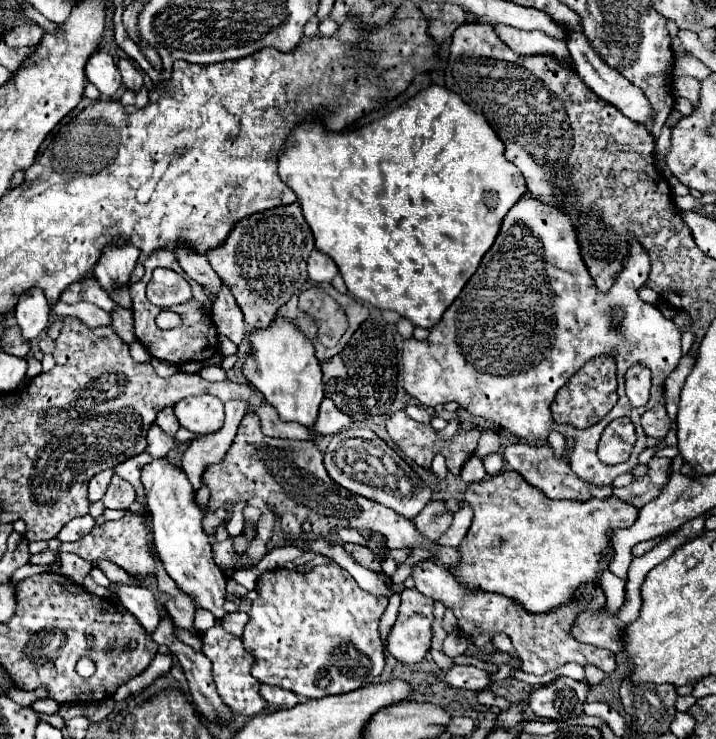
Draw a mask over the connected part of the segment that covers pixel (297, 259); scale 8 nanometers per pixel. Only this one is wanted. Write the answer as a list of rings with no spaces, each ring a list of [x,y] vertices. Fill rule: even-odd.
[[[292,203],[240,219],[226,237],[224,247],[216,247],[206,257],[218,277],[232,289],[246,323],[252,329],[264,329],[272,323],[276,311],[298,289],[302,289],[304,281],[308,279],[306,259],[310,257],[312,249],[312,231],[300,211],[300,205]]]

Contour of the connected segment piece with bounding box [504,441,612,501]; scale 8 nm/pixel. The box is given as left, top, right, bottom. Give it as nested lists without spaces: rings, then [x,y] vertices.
[[[566,441],[566,453],[558,459],[558,457],[554,457],[554,451],[552,451],[552,447],[548,447],[548,443],[540,445],[540,447],[516,443],[516,445],[506,447],[504,459],[512,467],[512,471],[520,473],[526,483],[540,489],[550,499],[572,499],[572,501],[590,501],[594,497],[596,499],[608,499],[612,495],[612,485],[606,485],[606,487],[590,485],[590,483],[578,479],[578,475],[574,475],[574,471],[570,469],[570,463],[568,463],[570,447],[572,447],[572,441]]]

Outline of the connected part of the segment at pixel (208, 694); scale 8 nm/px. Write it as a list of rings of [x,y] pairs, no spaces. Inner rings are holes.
[[[166,615],[160,621],[160,627],[152,635],[152,639],[158,645],[166,645],[172,655],[178,657],[188,685],[190,685],[190,695],[196,707],[208,717],[208,719],[220,719],[222,723],[230,723],[230,711],[222,703],[220,695],[216,693],[214,681],[212,681],[212,663],[204,653],[196,653],[192,647],[184,645],[176,635],[174,635],[174,623]]]

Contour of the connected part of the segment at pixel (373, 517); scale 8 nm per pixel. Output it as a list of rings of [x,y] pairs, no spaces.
[[[248,411],[238,427],[236,439],[228,449],[226,457],[210,465],[202,477],[204,485],[210,489],[210,509],[230,507],[234,503],[246,503],[250,497],[262,497],[274,507],[280,517],[282,529],[286,533],[286,543],[296,541],[302,535],[300,525],[304,521],[312,523],[312,531],[318,537],[326,537],[336,527],[354,527],[378,531],[388,537],[388,547],[432,547],[432,541],[424,539],[412,521],[386,509],[384,505],[354,495],[344,487],[338,487],[326,473],[322,463],[322,453],[316,449],[314,441],[290,441],[266,437],[260,431],[260,419],[254,411]]]

